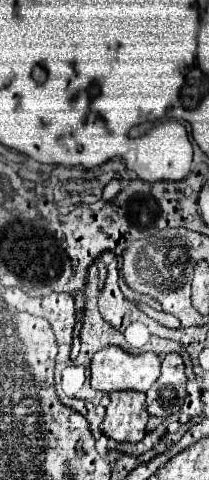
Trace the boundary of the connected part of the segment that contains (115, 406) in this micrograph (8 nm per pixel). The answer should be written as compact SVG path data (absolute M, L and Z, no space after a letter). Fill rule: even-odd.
M136 391L110 393L110 405L102 421L102 433L118 443L138 443L146 435L146 395Z

